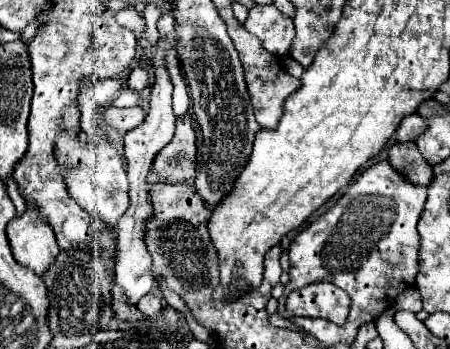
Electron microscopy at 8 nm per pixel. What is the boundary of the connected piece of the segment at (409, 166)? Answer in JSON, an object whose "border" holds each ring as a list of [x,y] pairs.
{"border":[[[403,142],[403,144],[393,144],[387,152],[387,160],[397,170],[401,176],[405,176],[407,182],[415,186],[427,188],[433,180],[433,166],[425,162],[421,152],[417,150],[415,142]]]}

